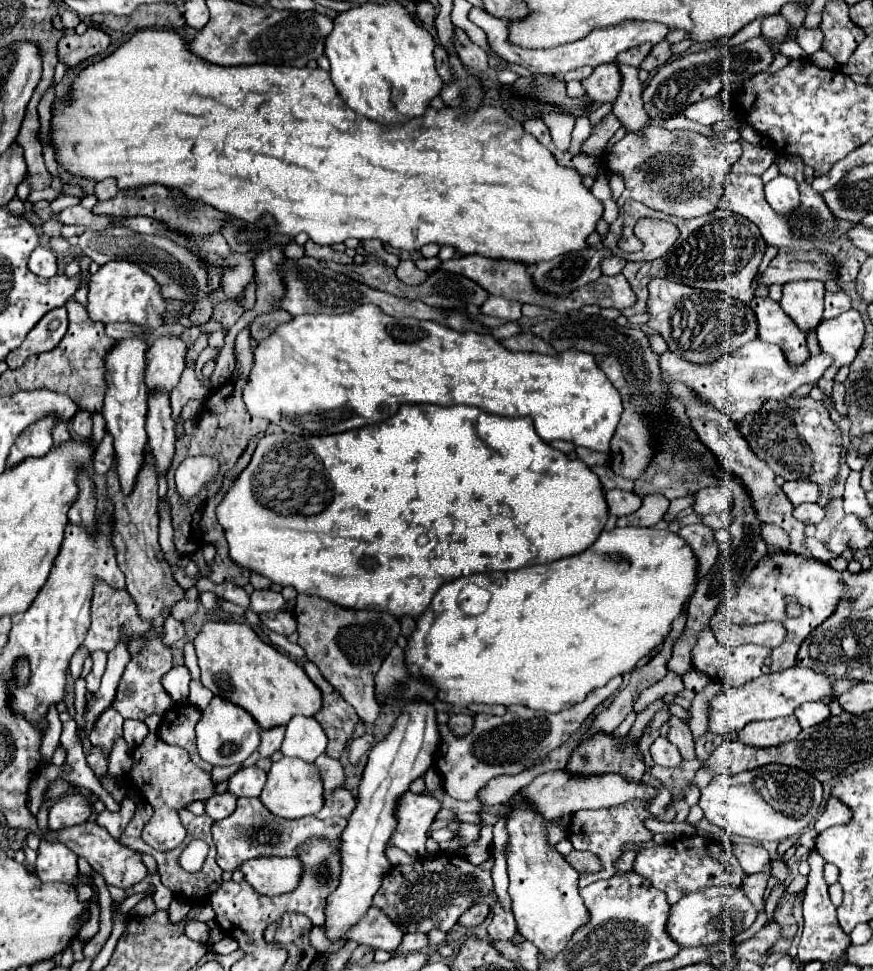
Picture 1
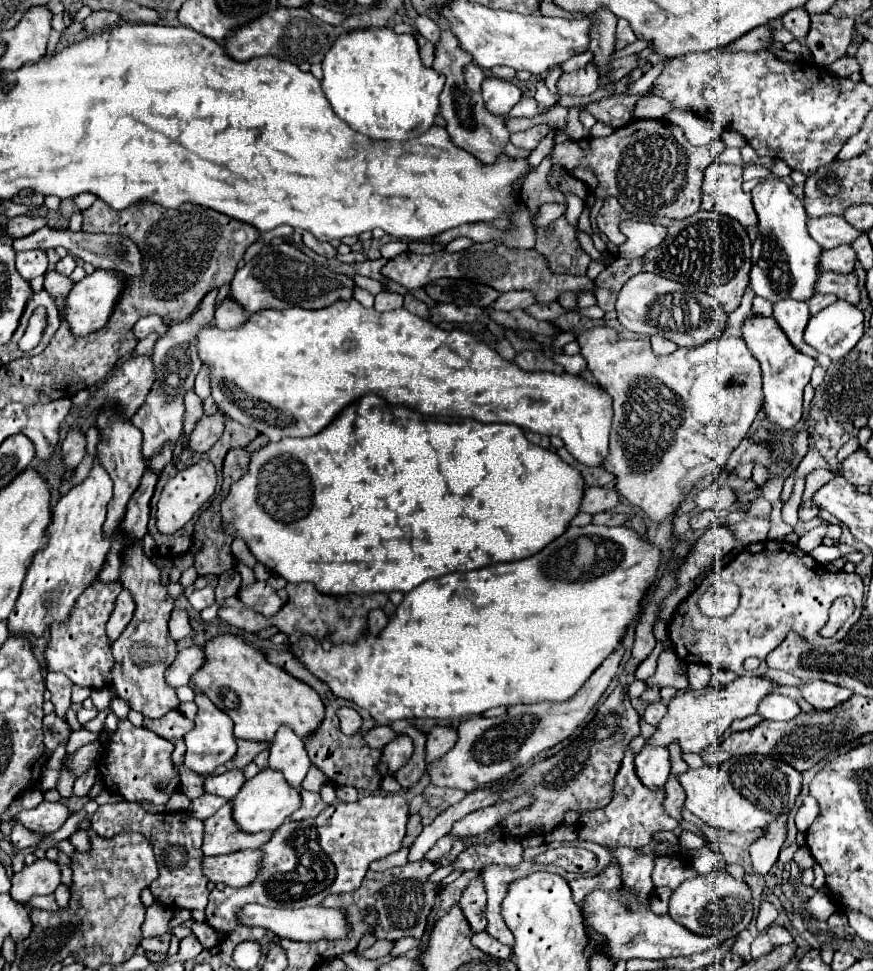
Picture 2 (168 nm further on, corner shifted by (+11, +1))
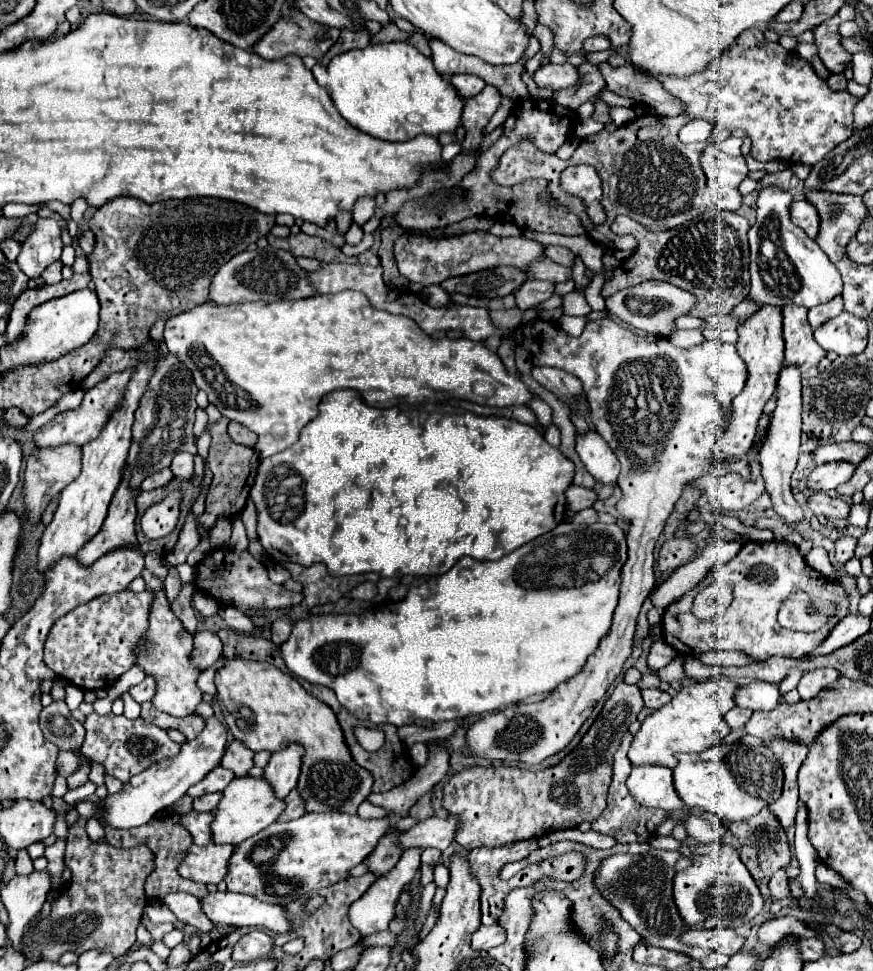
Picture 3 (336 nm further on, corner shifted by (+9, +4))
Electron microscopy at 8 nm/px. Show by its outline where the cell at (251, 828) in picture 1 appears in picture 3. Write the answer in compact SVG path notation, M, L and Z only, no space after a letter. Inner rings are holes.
M188 811L180 815L182 825L188 829L188 833L192 835L196 845L208 845L212 841L212 833L210 833L210 823L212 823L212 813L196 813L196 811Z

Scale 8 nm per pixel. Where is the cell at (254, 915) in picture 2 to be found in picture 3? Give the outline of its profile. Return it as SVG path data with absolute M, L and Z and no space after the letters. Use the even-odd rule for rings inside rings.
M208 893L200 899L204 915L214 923L224 923L232 927L260 927L276 933L286 933L290 923L280 905L268 905L256 897L240 893Z

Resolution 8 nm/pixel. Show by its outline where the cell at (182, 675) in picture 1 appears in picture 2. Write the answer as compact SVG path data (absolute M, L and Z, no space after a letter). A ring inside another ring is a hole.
M186 648L182 652L178 652L176 660L170 664L170 668L166 670L166 682L172 688L184 686L188 684L190 676L204 664L204 652L202 648Z

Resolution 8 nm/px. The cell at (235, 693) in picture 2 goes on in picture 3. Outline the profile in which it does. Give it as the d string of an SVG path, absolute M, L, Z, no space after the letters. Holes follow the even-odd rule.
M234 657L216 673L216 689L228 729L234 739L242 741L250 751L278 753L290 743L300 743L304 747L298 793L304 797L306 813L332 809L340 809L340 813L356 813L358 805L372 793L374 777L352 761L332 709L306 693L292 675L282 673L270 663Z

